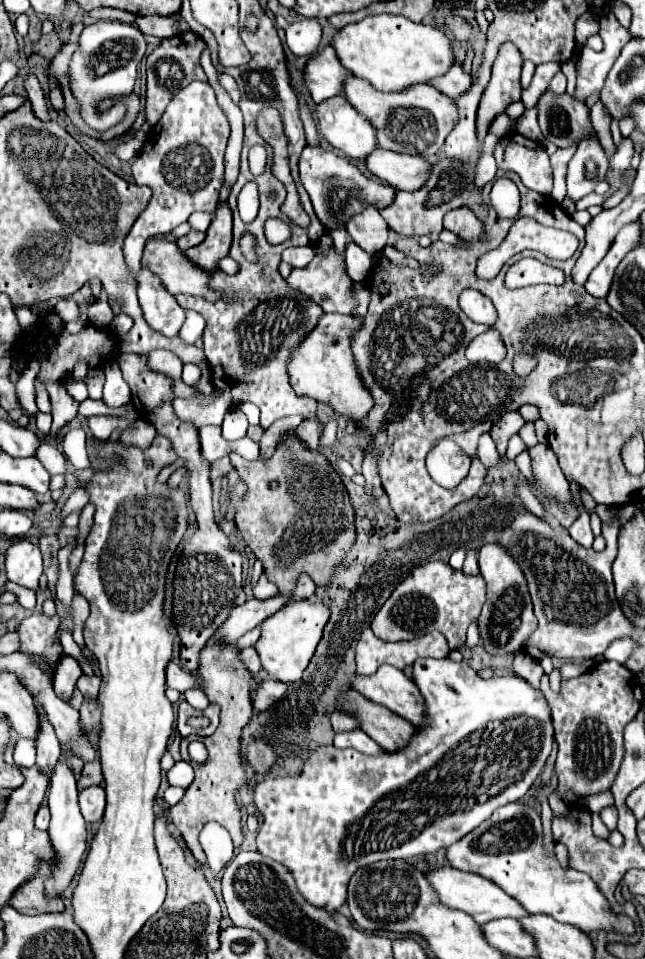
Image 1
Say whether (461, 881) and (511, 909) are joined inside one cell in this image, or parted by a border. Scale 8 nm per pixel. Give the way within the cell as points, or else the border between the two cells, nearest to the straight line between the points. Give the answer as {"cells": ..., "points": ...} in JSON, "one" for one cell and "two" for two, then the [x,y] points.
{"cells":"one","points":[[486,902]]}

